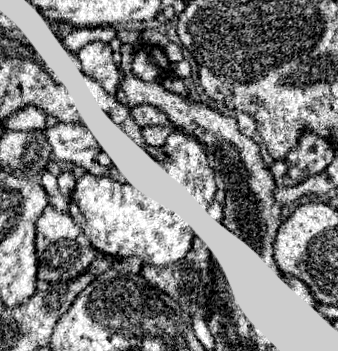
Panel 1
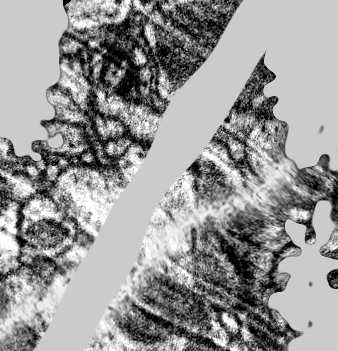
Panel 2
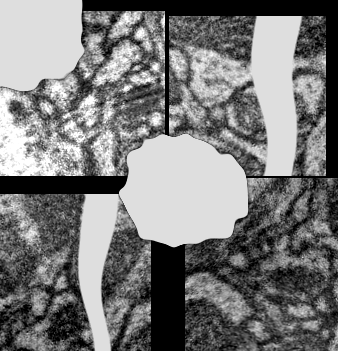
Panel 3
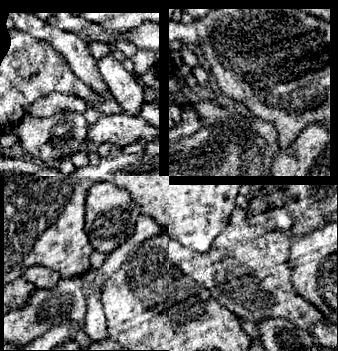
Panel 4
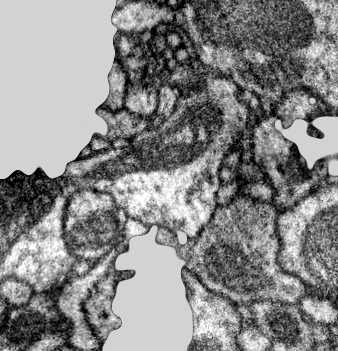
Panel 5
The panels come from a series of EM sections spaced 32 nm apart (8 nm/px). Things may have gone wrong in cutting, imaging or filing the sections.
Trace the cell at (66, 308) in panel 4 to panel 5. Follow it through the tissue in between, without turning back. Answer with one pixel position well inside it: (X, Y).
(23, 325)

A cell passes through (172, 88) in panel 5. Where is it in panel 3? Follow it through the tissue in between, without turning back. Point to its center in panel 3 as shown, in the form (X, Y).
(69, 128)

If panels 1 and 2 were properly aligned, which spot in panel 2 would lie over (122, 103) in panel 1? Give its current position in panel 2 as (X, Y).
(89, 118)

